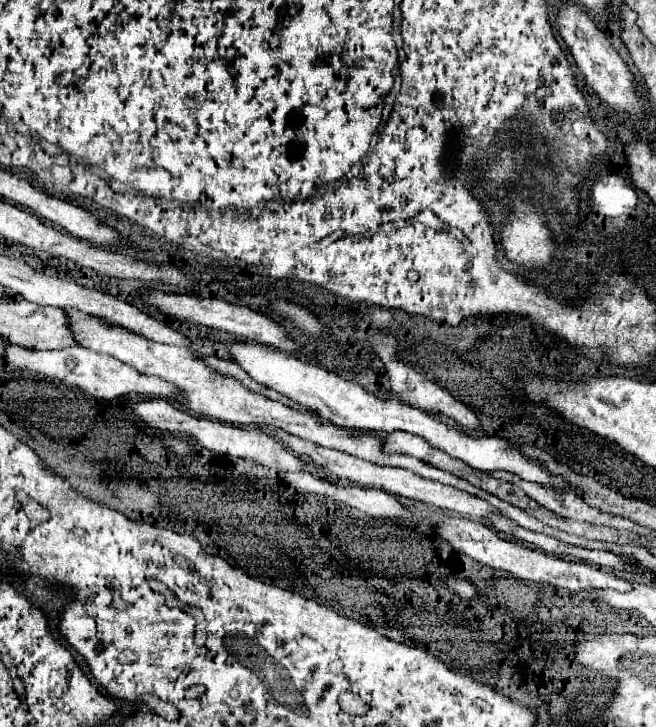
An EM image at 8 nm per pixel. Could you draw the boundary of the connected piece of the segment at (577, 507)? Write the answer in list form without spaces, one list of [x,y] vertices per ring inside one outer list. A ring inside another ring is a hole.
[[[493,472],[491,476],[517,484],[537,504],[541,504],[543,508],[547,508],[563,518],[571,518],[577,522],[589,522],[589,524],[597,524],[597,526],[609,526],[609,528],[615,528],[615,518],[621,518],[621,516],[601,512],[599,508],[589,506],[585,500],[581,500],[581,496],[569,496],[565,492],[545,492],[545,488],[537,488],[537,484],[525,484],[513,476],[505,476],[505,472]]]

